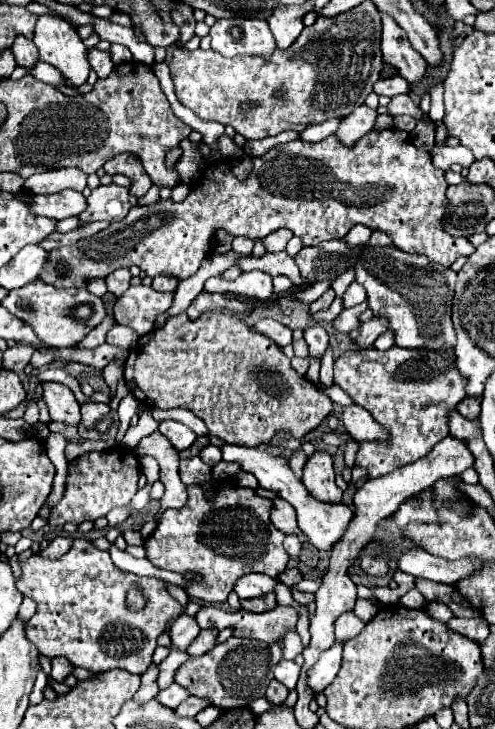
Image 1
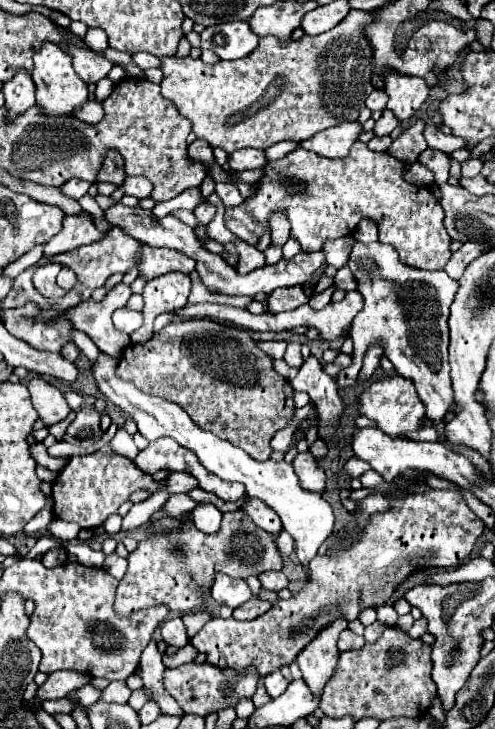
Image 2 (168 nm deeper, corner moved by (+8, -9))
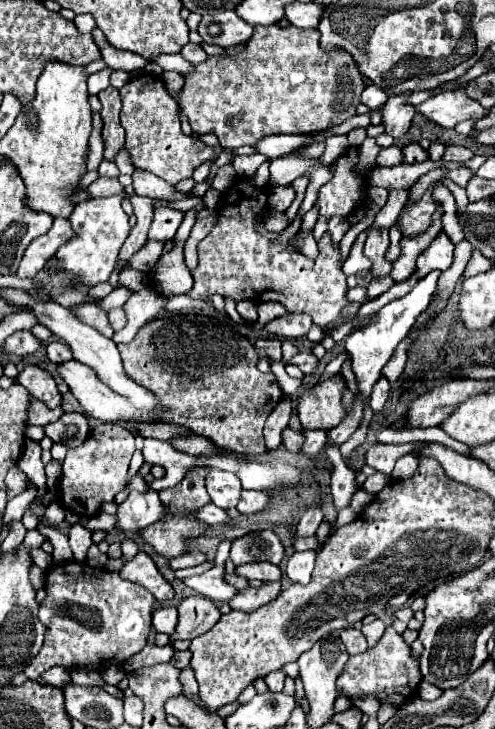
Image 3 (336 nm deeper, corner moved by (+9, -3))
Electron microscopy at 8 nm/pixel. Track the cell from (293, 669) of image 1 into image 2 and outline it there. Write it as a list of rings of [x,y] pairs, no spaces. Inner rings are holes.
[[[274,671],[274,673],[264,677],[264,685],[266,685],[266,691],[268,691],[270,697],[278,697],[278,695],[282,695],[286,691],[288,681],[282,677],[280,671]]]

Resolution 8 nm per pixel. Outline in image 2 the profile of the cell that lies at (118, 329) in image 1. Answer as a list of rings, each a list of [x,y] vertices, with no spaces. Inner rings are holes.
[[[74,331],[74,337],[70,339],[70,343],[74,343],[90,361],[94,361],[98,355],[100,355],[100,349],[92,343],[92,339],[86,335],[86,333],[82,333],[82,331]]]

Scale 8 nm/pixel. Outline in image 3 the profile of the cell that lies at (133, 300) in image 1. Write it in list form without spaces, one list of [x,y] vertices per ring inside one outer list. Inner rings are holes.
[[[111,309],[111,311],[109,311],[109,323],[111,323],[111,327],[113,327],[115,331],[123,329],[125,323],[127,323],[125,311],[123,311],[123,309]]]

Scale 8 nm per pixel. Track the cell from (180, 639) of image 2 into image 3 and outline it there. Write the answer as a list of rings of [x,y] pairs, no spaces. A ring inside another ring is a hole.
[[[159,607],[153,611],[153,627],[159,633],[165,635],[173,635],[175,627],[177,627],[177,609],[175,607]]]

